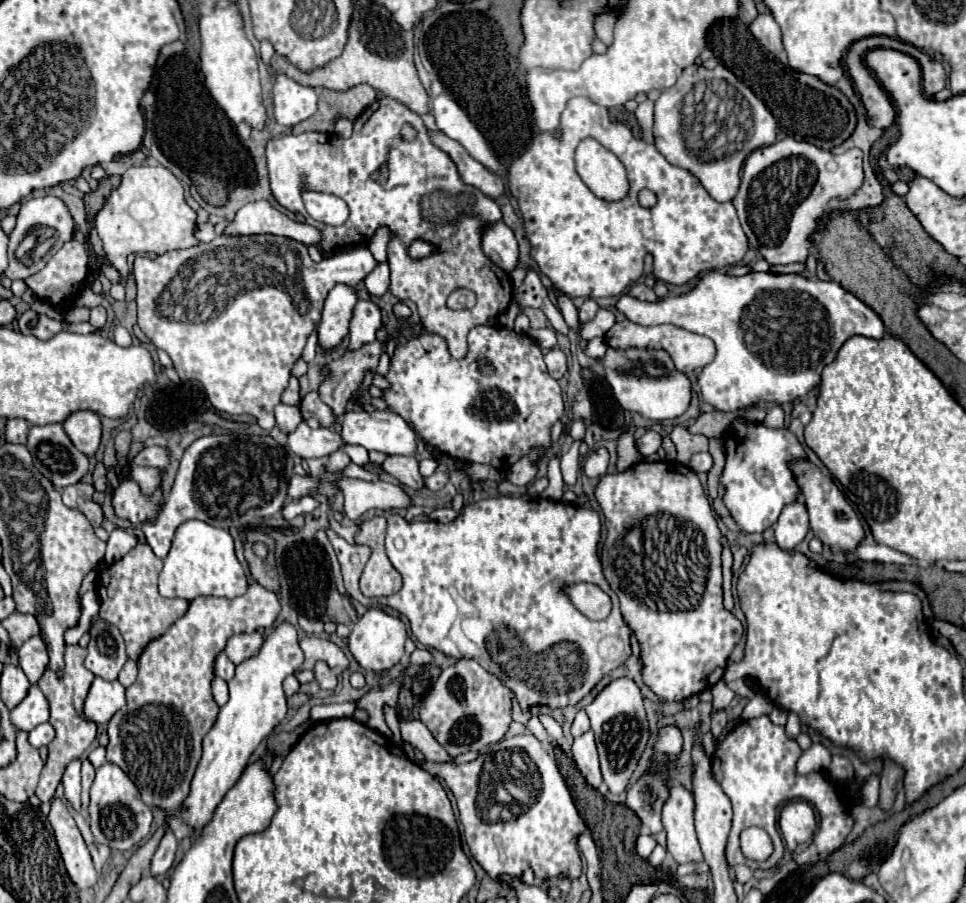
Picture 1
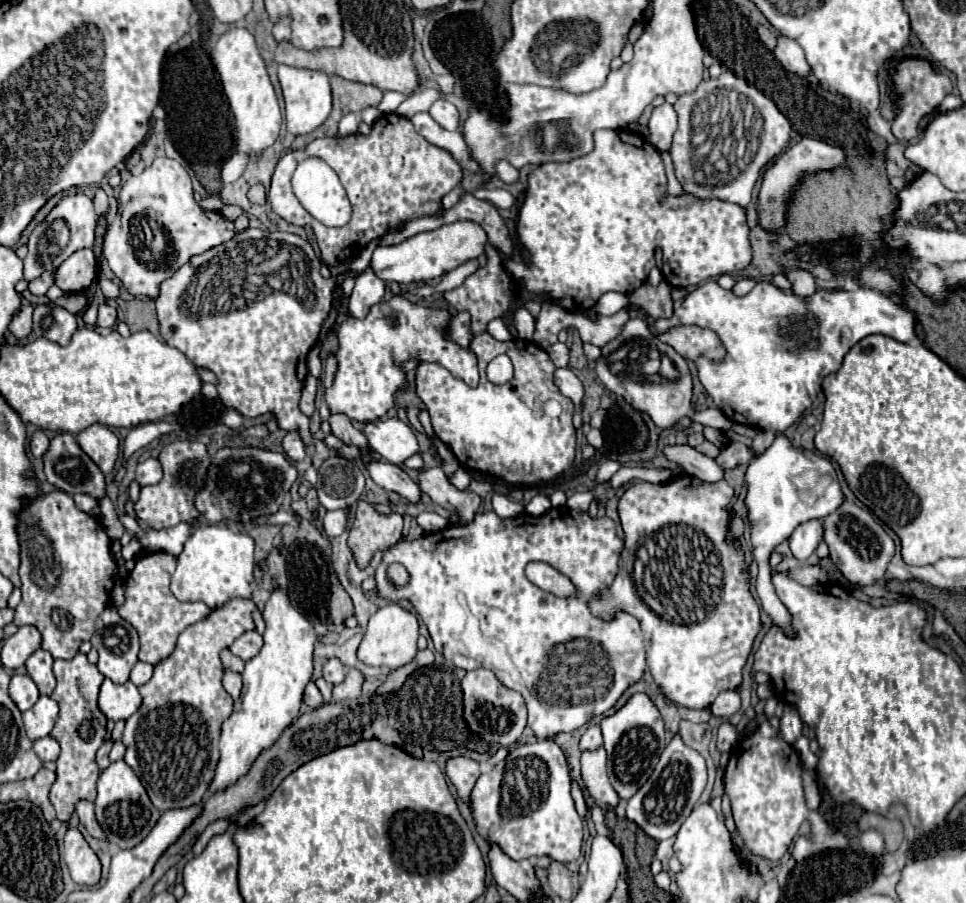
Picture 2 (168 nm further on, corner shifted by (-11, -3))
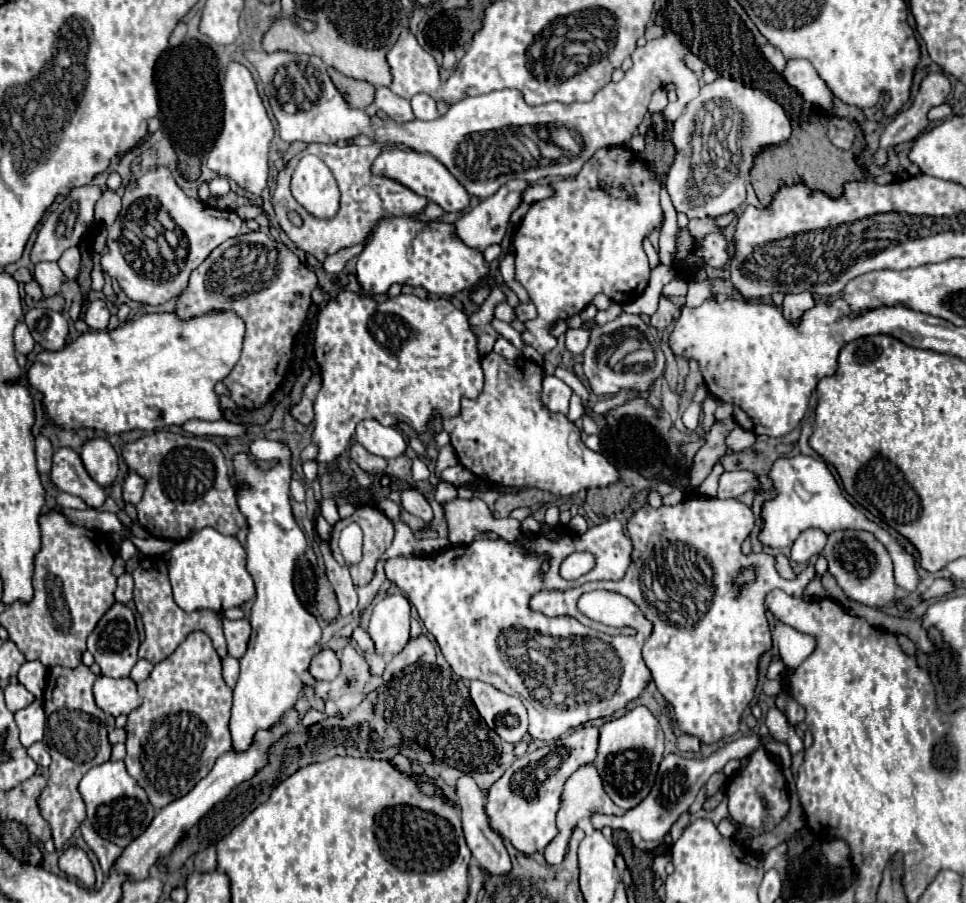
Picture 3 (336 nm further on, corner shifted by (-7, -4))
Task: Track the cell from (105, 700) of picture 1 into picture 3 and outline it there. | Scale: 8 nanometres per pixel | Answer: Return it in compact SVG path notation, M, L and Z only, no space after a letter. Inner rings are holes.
M100 676L94 684L96 704L110 716L130 714L142 704L142 696L136 690L132 678L108 678Z

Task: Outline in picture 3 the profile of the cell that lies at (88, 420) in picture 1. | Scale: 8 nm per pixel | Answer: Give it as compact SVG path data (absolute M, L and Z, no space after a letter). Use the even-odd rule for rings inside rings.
M92 438L84 444L80 456L86 472L92 476L96 484L100 484L102 488L112 486L118 474L118 454L110 446L110 442L102 438Z

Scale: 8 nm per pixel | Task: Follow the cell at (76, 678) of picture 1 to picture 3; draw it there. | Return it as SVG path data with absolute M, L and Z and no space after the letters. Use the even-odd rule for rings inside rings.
M84 664L78 668L56 666L50 668L50 680L50 688L44 692L44 712L48 720L44 744L50 748L52 764L48 768L48 784L38 798L38 808L42 818L50 824L56 850L62 850L86 818L84 802L78 794L78 782L90 768L110 760L112 744L108 742L106 714L96 706L92 696L92 684L96 680L92 670Z

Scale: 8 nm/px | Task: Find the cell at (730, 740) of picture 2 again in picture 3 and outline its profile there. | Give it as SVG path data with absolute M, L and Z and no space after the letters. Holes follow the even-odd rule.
M680 734L676 738L676 748L680 752L698 752L700 750L700 742L694 738L694 736L688 736L688 734Z

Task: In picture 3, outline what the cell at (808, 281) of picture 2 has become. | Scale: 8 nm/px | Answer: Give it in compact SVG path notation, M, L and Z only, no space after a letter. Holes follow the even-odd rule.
M802 292L802 294L792 294L792 296L786 296L784 298L784 308L782 308L782 314L784 318L792 324L792 326L798 326L800 320L802 320L802 314L806 310L810 310L814 306L814 298L810 292Z

